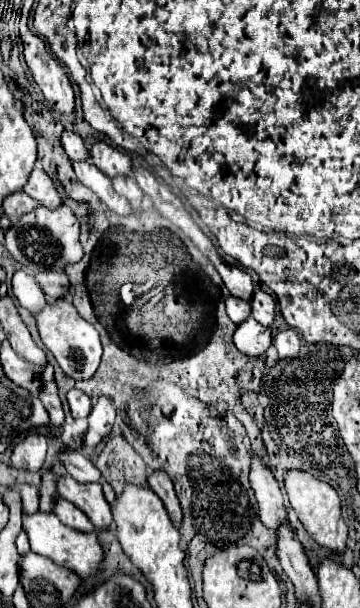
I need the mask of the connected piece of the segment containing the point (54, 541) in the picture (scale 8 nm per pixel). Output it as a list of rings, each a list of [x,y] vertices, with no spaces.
[[[35,512],[33,516],[23,516],[23,528],[29,536],[29,544],[31,544],[33,552],[51,558],[55,564],[73,570],[81,578],[91,578],[91,576],[99,574],[105,554],[97,540],[97,534],[77,532],[77,530],[61,524],[61,520],[57,520],[55,514],[41,514],[41,512]]]

